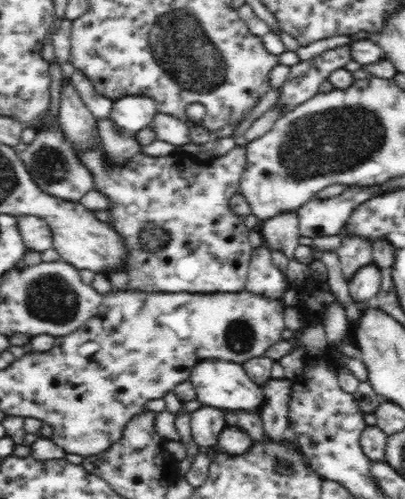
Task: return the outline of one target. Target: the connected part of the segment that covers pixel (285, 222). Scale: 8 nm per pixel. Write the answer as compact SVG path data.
M296 211L286 212L265 220L260 234L271 251L280 251L289 260L295 259L300 233Z

